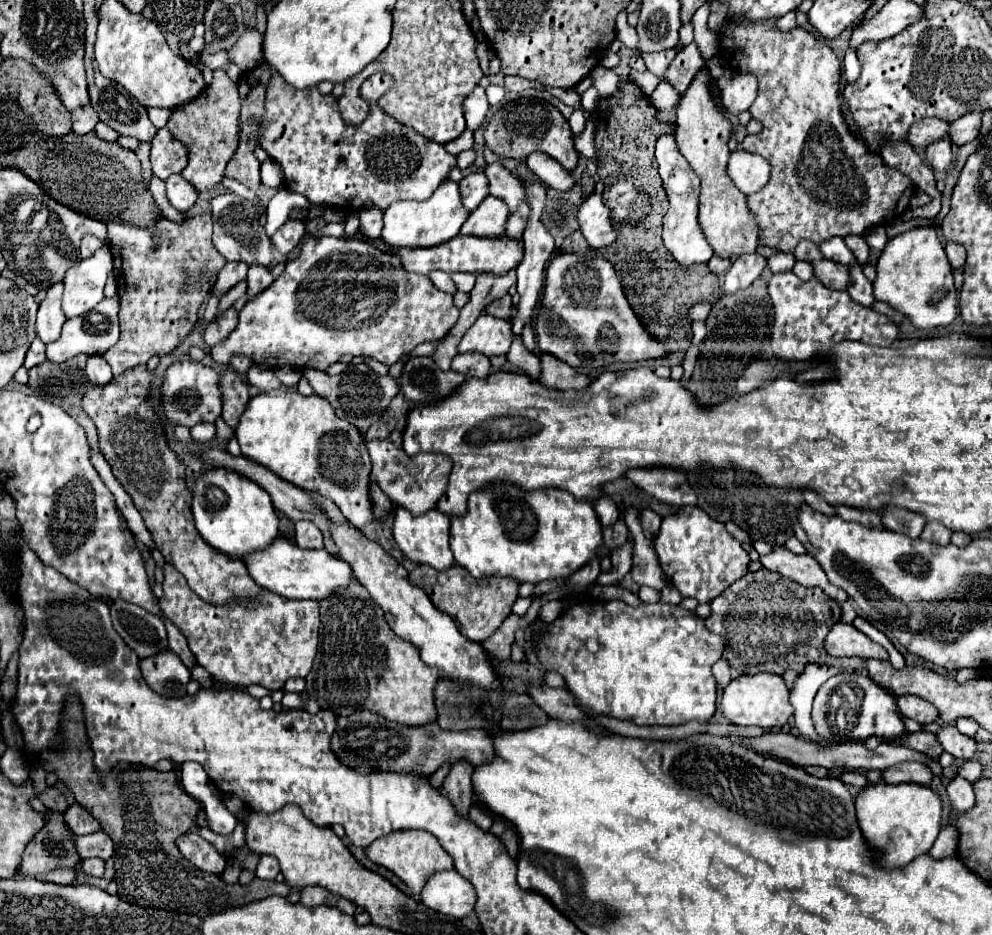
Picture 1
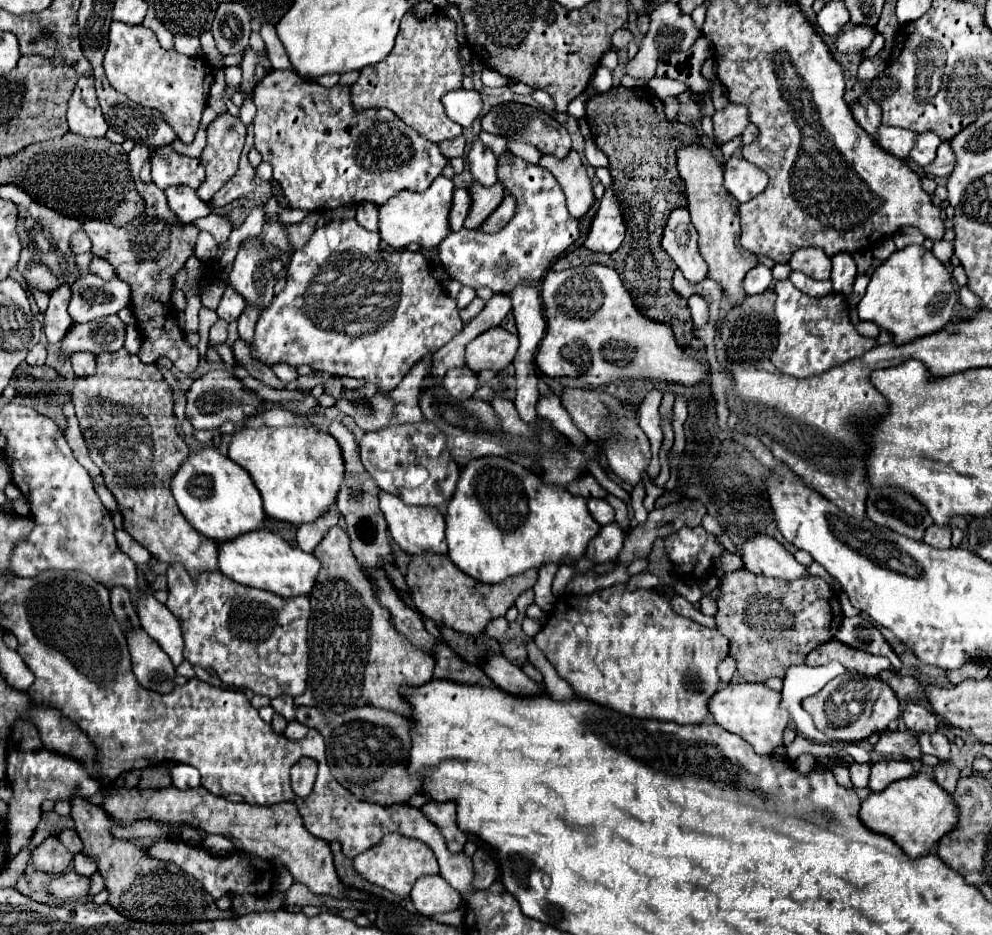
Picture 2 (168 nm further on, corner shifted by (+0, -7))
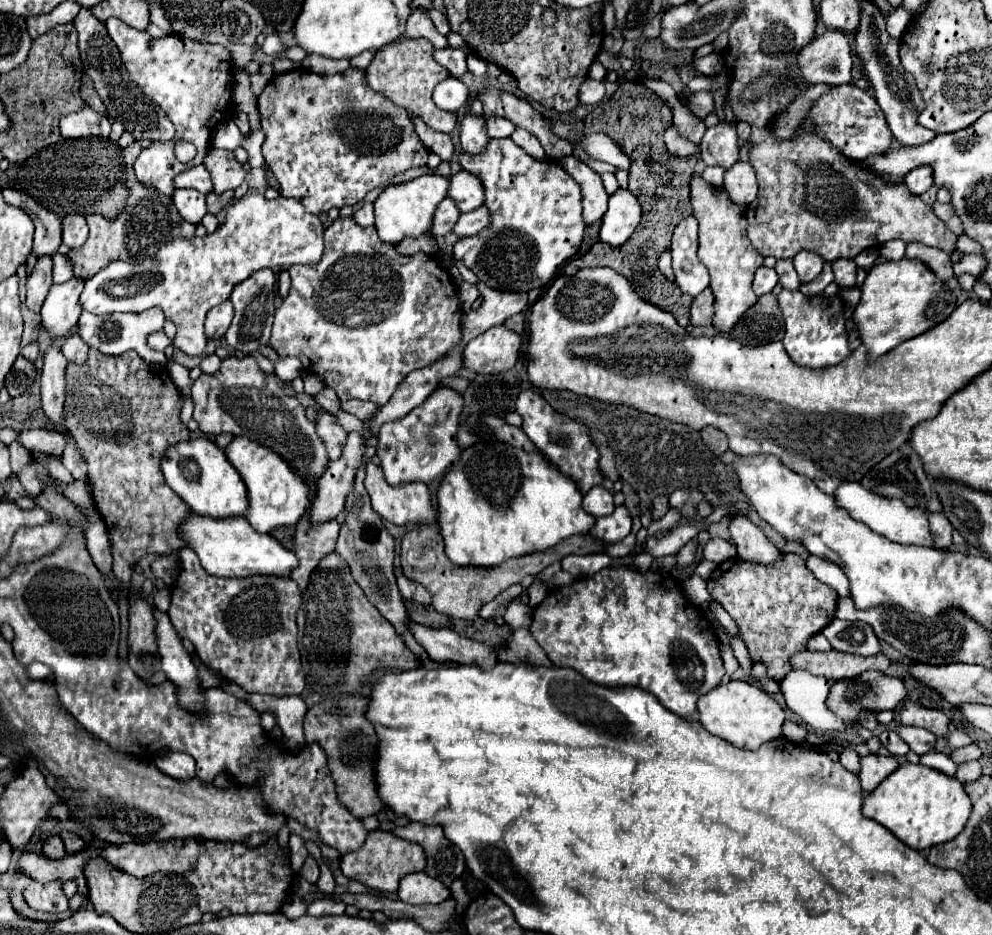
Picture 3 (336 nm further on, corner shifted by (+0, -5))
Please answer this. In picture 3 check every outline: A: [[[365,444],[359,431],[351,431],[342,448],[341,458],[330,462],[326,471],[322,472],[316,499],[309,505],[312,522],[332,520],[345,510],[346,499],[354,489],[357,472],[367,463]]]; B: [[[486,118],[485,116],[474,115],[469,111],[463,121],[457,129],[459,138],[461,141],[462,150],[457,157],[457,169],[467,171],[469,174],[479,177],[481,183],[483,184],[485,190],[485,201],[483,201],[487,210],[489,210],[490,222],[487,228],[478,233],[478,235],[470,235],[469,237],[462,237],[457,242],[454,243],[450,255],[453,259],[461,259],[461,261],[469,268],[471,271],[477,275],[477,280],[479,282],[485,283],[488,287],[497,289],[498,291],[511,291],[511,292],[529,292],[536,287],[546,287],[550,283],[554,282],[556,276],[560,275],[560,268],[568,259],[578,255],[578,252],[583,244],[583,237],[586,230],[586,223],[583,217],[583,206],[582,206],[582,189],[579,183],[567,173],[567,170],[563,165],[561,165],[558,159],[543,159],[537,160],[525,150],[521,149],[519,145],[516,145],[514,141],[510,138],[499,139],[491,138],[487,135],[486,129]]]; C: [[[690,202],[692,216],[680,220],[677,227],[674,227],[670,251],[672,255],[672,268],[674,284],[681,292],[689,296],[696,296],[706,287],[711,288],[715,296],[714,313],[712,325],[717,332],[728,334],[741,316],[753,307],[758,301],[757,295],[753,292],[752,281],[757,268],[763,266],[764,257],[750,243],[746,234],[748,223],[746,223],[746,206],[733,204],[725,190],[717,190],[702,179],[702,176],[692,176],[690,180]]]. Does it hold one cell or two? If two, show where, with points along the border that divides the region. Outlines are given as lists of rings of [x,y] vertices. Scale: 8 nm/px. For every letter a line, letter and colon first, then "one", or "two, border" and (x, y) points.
A: one
B: two, border (489, 138), (484, 148), (478, 152), (468, 153), (462, 150)
C: two, border (691, 216), (697, 223), (697, 257), (709, 275), (708, 286)

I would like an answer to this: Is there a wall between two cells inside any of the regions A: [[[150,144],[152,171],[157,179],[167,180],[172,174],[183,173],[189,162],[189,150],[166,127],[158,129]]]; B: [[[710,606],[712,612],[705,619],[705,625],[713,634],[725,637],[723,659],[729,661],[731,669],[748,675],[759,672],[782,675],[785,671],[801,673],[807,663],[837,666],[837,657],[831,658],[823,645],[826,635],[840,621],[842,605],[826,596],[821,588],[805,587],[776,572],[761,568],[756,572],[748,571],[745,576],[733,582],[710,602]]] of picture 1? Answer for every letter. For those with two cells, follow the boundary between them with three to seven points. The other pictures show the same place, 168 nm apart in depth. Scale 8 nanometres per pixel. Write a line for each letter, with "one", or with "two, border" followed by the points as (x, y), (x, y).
A: one
B: one

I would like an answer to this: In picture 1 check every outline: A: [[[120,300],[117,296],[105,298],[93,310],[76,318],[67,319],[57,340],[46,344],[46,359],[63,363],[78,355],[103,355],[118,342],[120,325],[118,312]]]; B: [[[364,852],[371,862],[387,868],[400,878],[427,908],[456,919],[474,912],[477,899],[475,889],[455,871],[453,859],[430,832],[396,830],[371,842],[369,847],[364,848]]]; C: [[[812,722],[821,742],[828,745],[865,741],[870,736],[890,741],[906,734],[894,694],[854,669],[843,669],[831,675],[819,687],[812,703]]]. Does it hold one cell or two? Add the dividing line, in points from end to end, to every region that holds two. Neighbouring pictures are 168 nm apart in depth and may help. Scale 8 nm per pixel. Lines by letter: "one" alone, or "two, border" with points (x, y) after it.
A: one
B: two, border (453, 869), (436, 871), (421, 887), (419, 895)
C: one

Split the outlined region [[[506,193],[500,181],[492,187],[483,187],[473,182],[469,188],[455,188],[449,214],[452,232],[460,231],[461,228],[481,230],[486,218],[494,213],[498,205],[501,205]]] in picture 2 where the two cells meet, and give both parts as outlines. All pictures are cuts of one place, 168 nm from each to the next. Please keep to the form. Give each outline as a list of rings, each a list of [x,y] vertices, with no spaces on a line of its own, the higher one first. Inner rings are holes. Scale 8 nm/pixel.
[[[497,181],[492,187],[483,187],[473,182],[469,187],[471,195],[471,210],[464,221],[464,228],[467,230],[481,230],[486,218],[494,213],[498,205],[501,205],[506,195],[504,185]]]
[[[455,188],[453,194],[453,203],[450,206],[449,224],[452,232],[460,231],[464,228],[464,221],[471,210],[471,195],[469,188]]]

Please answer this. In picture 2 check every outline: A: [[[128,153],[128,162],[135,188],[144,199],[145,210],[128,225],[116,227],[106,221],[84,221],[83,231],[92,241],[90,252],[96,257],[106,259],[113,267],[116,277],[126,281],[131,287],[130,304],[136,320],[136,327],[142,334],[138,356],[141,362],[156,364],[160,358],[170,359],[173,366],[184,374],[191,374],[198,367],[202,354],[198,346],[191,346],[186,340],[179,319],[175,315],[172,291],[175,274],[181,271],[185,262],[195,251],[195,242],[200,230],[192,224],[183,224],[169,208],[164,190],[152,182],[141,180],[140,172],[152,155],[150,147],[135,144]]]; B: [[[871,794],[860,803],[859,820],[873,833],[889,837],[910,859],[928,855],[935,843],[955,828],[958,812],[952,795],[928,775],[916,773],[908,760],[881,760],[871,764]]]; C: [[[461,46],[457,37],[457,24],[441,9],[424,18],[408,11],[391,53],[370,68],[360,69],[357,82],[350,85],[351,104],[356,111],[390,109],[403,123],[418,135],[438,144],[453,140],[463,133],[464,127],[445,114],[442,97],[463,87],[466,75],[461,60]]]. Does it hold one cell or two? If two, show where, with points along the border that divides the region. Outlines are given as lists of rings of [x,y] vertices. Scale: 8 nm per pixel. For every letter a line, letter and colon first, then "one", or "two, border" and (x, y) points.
A: one
B: two, border (916, 773), (896, 780), (881, 790), (871, 792)
C: one

